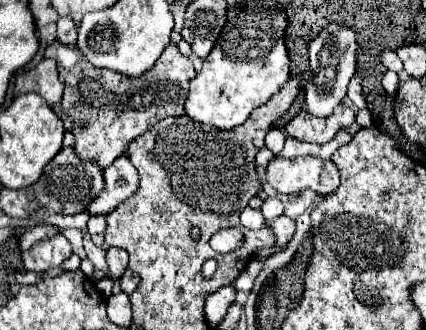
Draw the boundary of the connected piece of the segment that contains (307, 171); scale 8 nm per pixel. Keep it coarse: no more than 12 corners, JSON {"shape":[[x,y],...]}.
{"shape":[[270,159],[266,181],[278,193],[340,185],[332,161]]}

